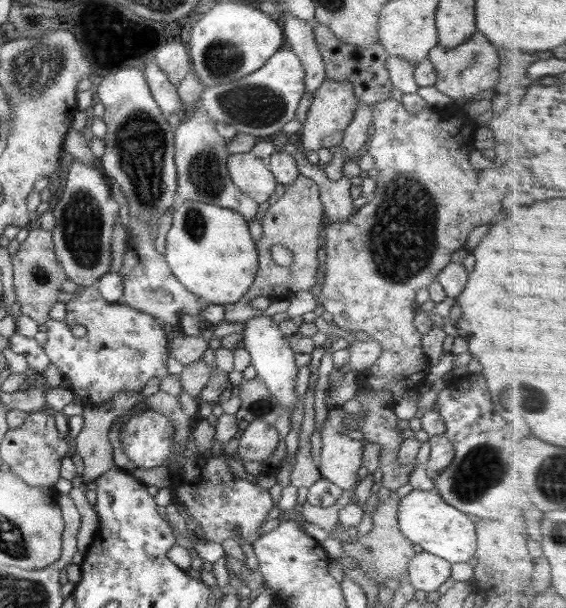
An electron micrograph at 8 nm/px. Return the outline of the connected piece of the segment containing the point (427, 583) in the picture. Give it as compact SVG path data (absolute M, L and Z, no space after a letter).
M422 551L409 561L407 579L415 591L435 592L452 575L451 565L439 556Z

